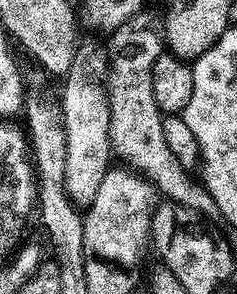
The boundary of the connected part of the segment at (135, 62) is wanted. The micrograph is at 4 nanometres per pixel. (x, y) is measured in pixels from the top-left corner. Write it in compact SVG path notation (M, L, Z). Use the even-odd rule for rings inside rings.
M127 24L113 31L108 52L108 93L110 96L110 149L113 157L119 163L125 164L129 169L137 170L143 178L154 185L155 190L163 199L171 203L184 206L187 210L203 216L215 213L214 201L206 189L200 189L199 183L193 182L188 172L183 169L176 156L172 156L172 148L168 148L168 140L164 140L162 127L163 113L156 104L156 95L152 92L152 64L164 53L164 38L161 33L154 30L145 30L139 24Z

